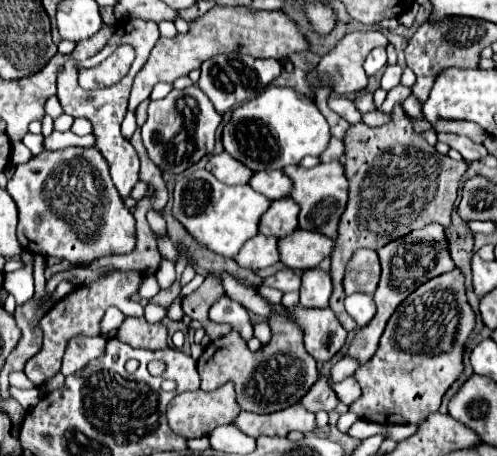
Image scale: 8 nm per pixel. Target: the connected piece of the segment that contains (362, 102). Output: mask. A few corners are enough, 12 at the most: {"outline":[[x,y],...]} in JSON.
{"outline":[[360,92],[354,104],[362,114],[376,110],[370,92]]}

